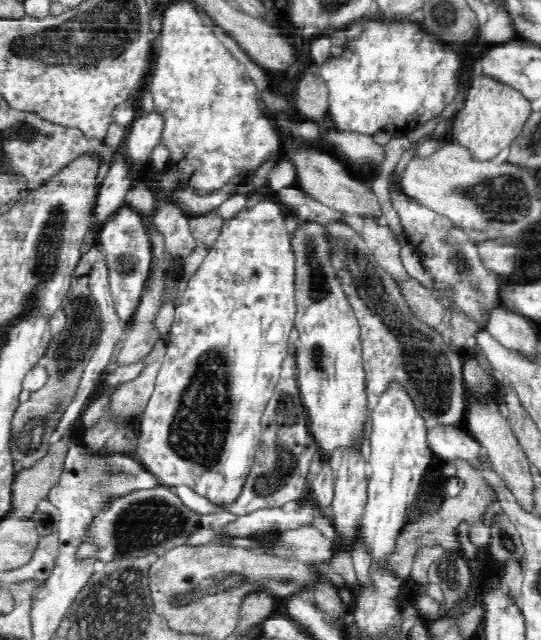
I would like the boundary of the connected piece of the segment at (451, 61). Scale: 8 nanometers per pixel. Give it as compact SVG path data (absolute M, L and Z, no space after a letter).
M366 21L364 31L343 45L340 57L332 57L319 63L319 73L326 79L329 89L329 115L334 115L335 127L342 131L354 131L373 135L378 129L386 129L392 138L404 138L404 131L416 129L426 121L436 119L461 89L460 75L464 71L462 51L446 45L446 42L430 37L426 27L410 21Z

